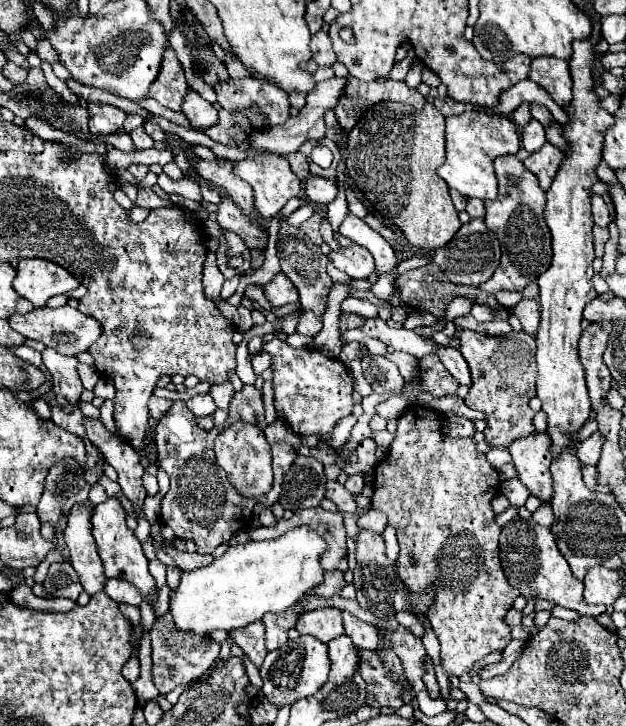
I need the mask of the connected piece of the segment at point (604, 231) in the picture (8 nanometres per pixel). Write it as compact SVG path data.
M594 226L592 234L594 234L594 248L596 248L596 256L598 256L598 258L602 258L602 256L604 256L604 244L606 244L606 242L608 242L608 238L610 238L608 228L598 228L598 226Z

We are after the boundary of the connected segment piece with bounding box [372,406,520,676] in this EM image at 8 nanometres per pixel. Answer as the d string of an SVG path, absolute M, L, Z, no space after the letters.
M410 406L398 418L398 430L388 454L374 470L372 506L388 514L388 524L396 528L400 542L396 572L410 592L422 592L430 584L436 586L436 604L430 606L428 620L440 640L442 666L454 676L470 672L476 660L494 650L502 652L512 640L504 616L520 592L508 584L498 560L500 528L494 524L496 514L490 508L498 484L498 472L488 464L484 454L476 452L476 442L472 438L460 438L456 442L444 438L442 416L422 406Z

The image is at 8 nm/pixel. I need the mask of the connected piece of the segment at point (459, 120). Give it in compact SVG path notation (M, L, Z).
M480 112L450 116L446 118L446 162L438 168L438 176L448 188L458 190L466 198L494 200L498 196L494 160L504 154L516 154L518 150L520 140L510 118L488 118L488 114Z

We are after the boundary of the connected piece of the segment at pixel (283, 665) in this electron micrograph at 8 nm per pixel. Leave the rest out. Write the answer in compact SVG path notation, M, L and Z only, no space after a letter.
M300 636L298 640L288 640L282 648L268 652L264 664L260 668L262 676L262 696L274 704L276 708L292 706L300 698L314 696L320 686L328 678L328 648L318 638L312 636Z

